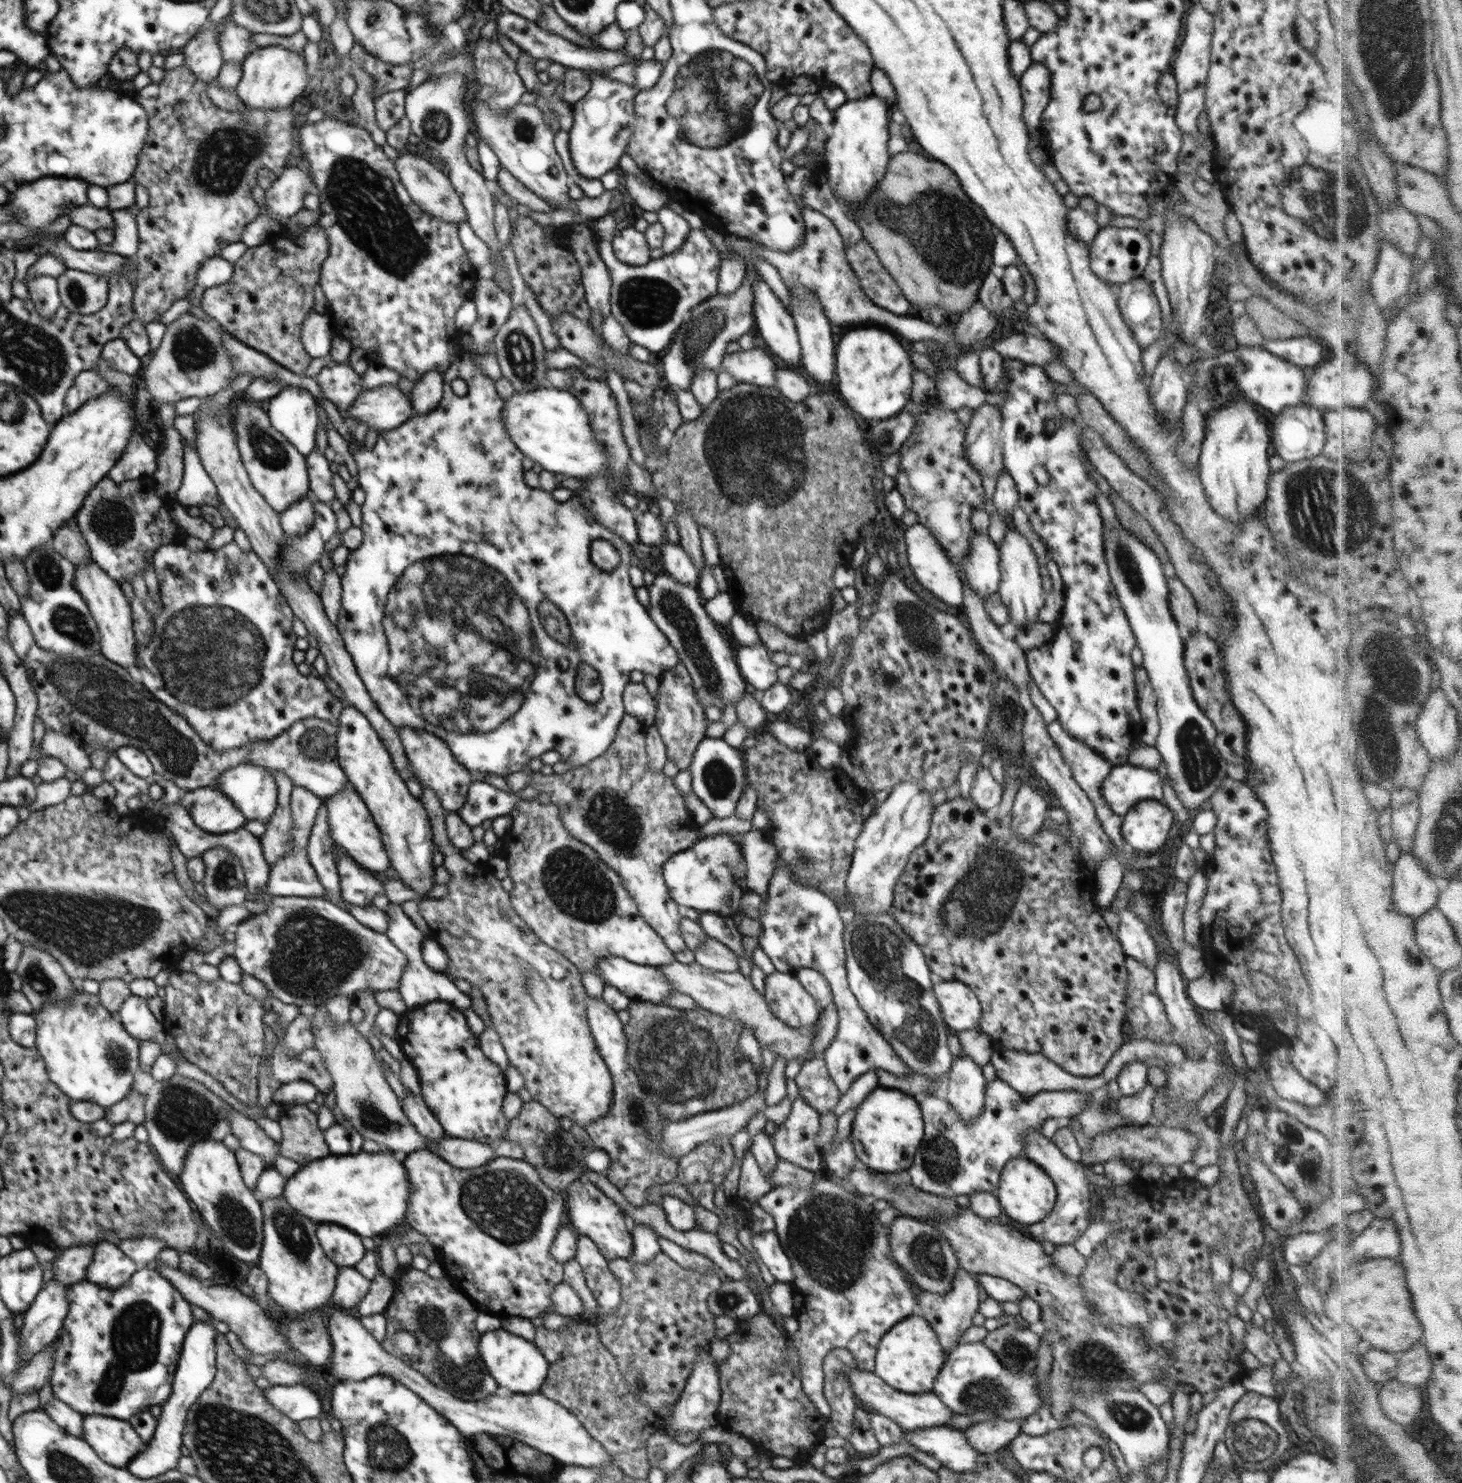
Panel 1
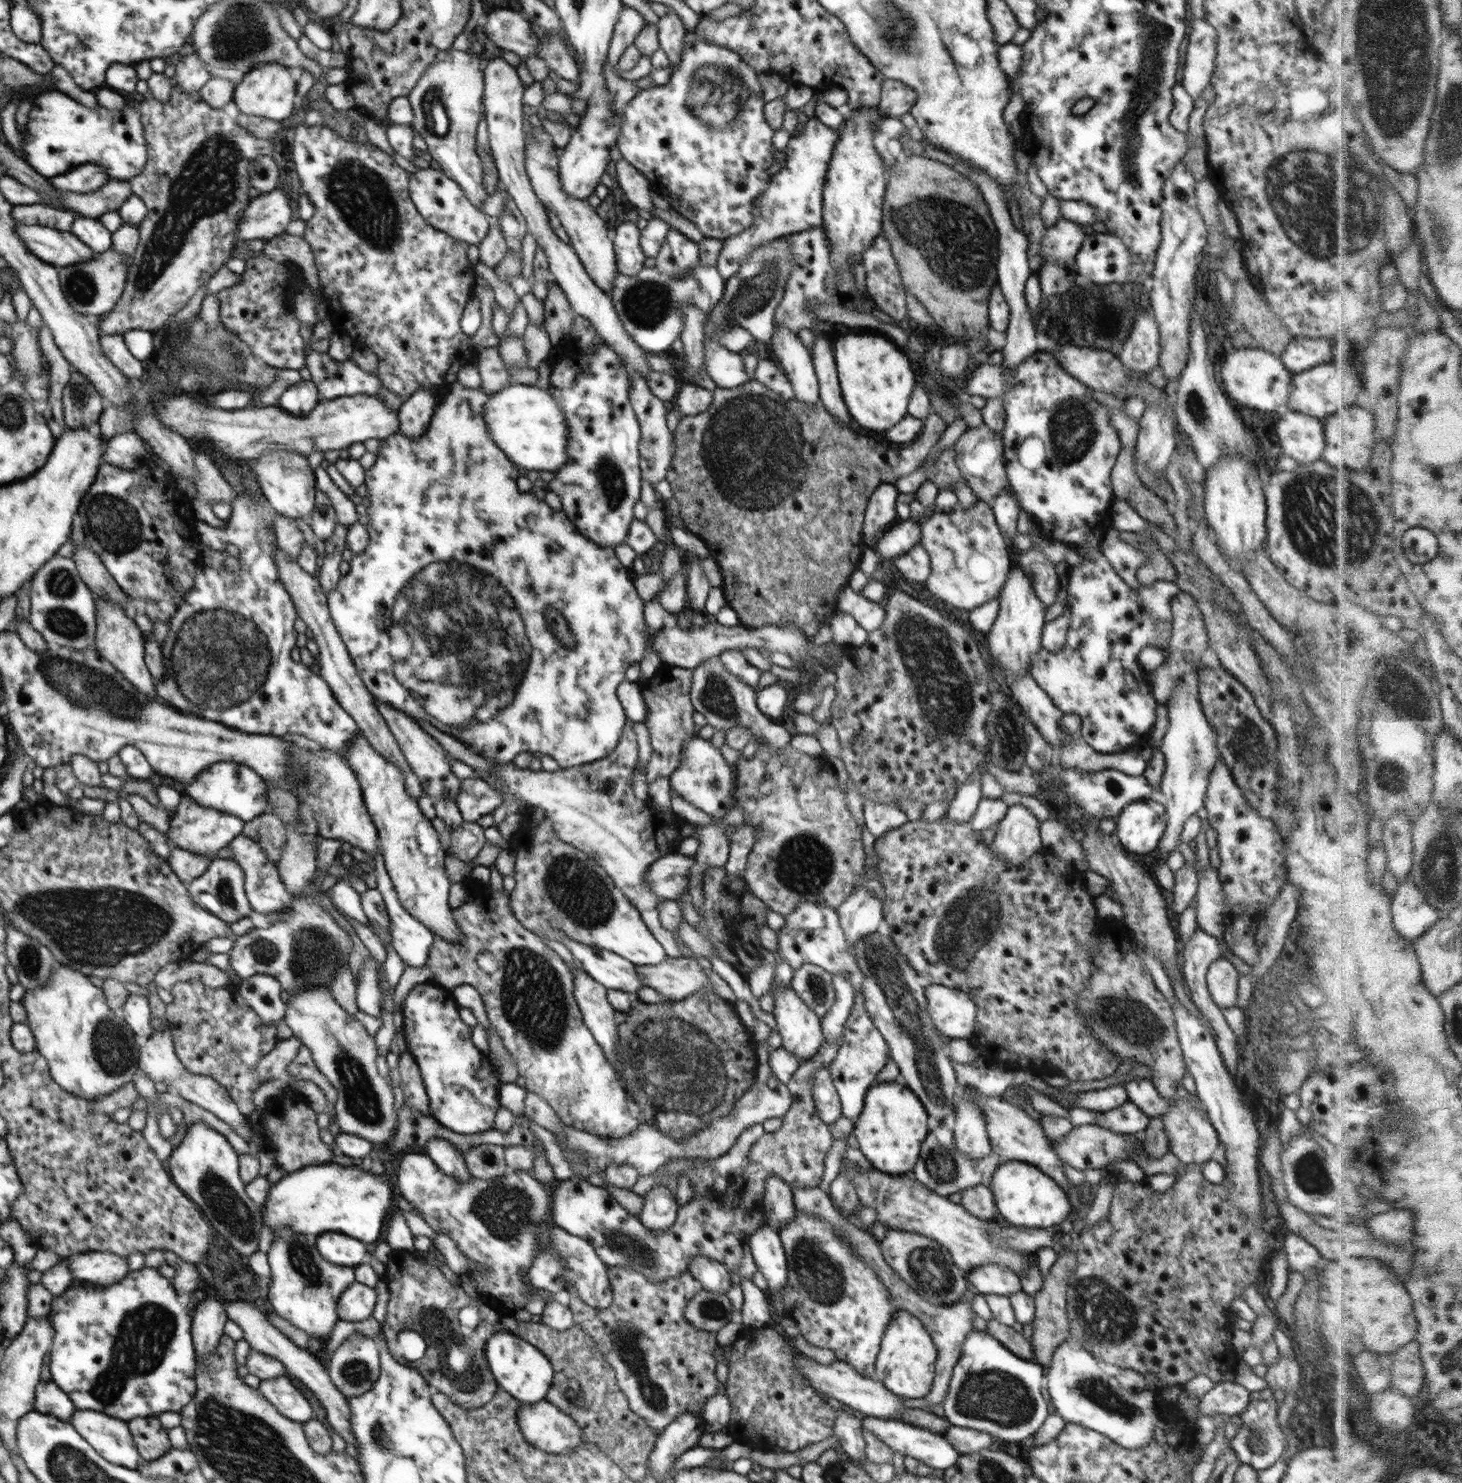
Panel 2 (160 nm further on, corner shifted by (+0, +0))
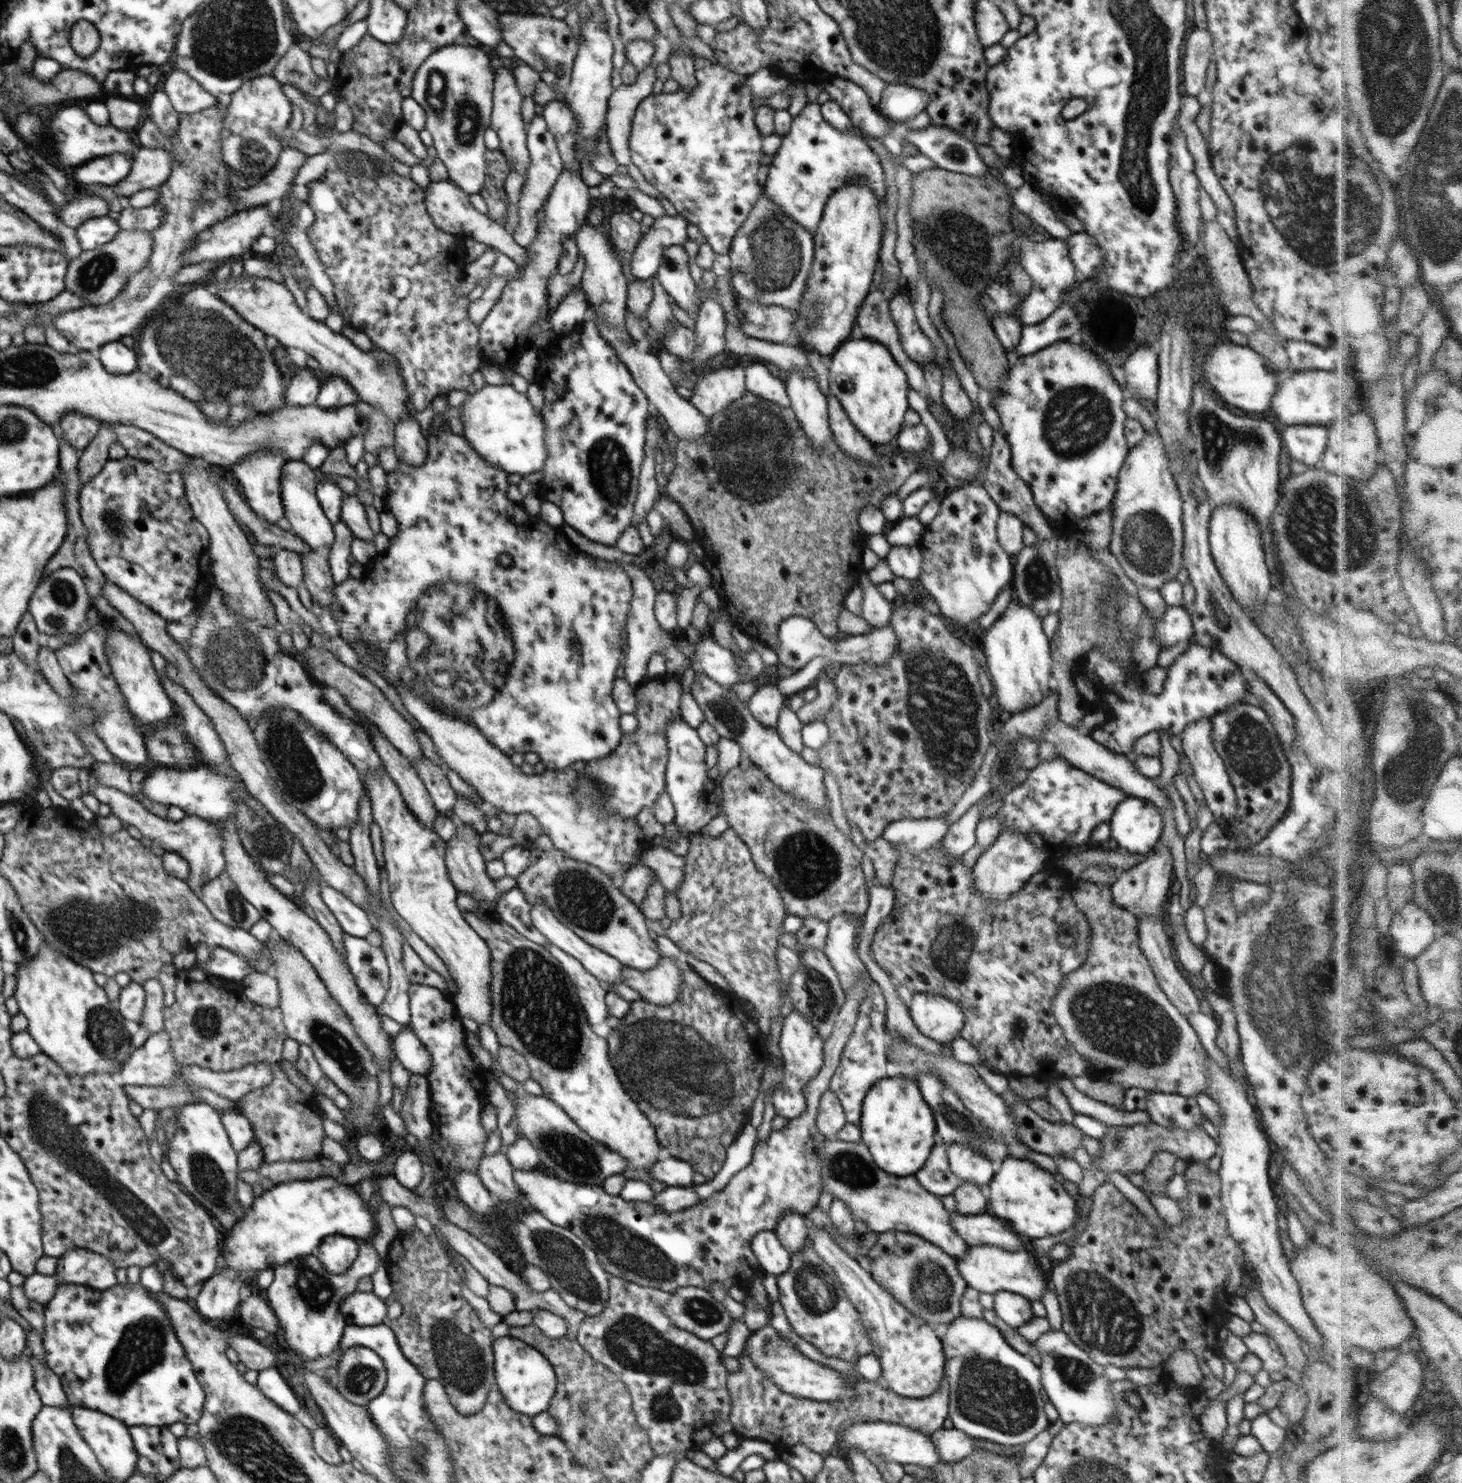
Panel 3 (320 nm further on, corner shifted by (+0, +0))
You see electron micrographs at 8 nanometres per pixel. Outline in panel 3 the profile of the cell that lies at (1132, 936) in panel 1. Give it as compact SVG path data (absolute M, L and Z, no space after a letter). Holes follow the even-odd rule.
M1193 1012L1192 1014L1186 1014L1185 1017L1188 1019L1188 1023L1192 1025L1209 1057L1215 1060L1216 1064L1224 1071L1229 1070L1225 1054L1216 1045L1215 1039L1218 1035L1219 1027L1214 1016L1208 1016L1202 1012Z

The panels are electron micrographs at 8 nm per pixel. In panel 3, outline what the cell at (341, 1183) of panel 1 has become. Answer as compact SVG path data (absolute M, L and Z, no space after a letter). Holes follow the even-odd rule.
M320 1177L315 1180L279 1183L257 1196L243 1219L234 1223L231 1231L228 1230L225 1235L224 1242L221 1242L224 1260L222 1270L202 1282L200 1293L196 1298L196 1308L202 1318L211 1325L221 1327L236 1314L234 1310L240 1302L242 1286L257 1276L259 1270L266 1270L266 1267L273 1268L277 1264L286 1264L301 1256L316 1253L320 1243L327 1236L342 1235L359 1241L370 1238L376 1232L374 1209L364 1203L358 1193L359 1189L353 1185L344 1185L332 1177Z

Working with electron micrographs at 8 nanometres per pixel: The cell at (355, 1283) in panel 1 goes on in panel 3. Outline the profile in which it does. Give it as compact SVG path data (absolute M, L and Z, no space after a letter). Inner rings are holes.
M354 1291L340 1305L346 1325L377 1326L384 1323L388 1312L385 1299L378 1298L373 1292Z

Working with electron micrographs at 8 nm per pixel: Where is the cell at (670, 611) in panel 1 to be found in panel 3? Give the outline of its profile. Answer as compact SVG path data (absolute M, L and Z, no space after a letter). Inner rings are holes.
M698 672L695 673L695 681L691 686L690 694L704 712L705 721L715 728L721 738L737 742L741 752L747 754L750 762L762 769L766 776L780 787L780 790L795 794L796 798L803 798L813 812L830 809L830 800L824 786L825 771L818 765L808 764L802 755L790 750L775 727L760 724L760 721L750 713L747 704L742 703L734 695L731 687L718 684L707 678L705 674Z

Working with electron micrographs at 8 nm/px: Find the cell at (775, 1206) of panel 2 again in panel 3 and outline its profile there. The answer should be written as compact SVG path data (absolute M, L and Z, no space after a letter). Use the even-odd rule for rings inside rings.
M785 1210L774 1232L784 1248L791 1254L797 1254L807 1242L808 1222L802 1214L796 1214L795 1210Z

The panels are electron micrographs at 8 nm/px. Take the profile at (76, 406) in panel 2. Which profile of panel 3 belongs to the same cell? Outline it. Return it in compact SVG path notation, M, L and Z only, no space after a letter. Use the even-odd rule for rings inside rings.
M75 410L69 411L59 422L61 434L69 440L75 449L84 449L98 434L102 422L89 416L84 416Z

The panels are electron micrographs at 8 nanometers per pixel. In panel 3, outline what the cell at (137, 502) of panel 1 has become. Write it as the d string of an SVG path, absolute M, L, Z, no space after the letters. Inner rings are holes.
M108 459L102 470L82 485L79 490L79 513L87 528L87 543L92 558L96 561L98 569L104 574L107 580L122 588L126 593L136 598L148 609L153 610L158 616L161 616L168 623L182 623L185 616L188 616L196 608L196 600L204 595L207 588L212 585L213 577L211 574L211 557L209 553L209 534L207 528L194 516L190 503L188 502L185 484L179 472L160 472L149 462L136 460L132 468L126 467L126 460Z

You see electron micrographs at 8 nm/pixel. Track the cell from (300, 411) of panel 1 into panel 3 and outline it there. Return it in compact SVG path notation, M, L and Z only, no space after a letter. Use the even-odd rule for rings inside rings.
M298 370L292 377L285 394L288 405L312 405L320 392L320 371Z

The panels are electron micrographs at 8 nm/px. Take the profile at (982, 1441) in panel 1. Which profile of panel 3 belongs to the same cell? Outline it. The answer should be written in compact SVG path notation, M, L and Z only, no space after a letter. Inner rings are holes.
M942 1427L932 1432L929 1437L944 1463L956 1463L976 1449L974 1438L955 1427L951 1429Z

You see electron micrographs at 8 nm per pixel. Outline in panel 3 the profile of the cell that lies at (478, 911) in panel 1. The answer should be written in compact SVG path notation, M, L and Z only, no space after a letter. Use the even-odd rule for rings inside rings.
M463 911L462 916L464 917L464 920L467 920L468 924L470 924L470 926L486 941L486 944L491 950L492 976L490 986L492 1010L490 1026L496 1033L499 1044L501 1046L512 1048L524 1056L524 1059L527 1060L527 1064L530 1068L530 1078L542 1087L545 1098L552 1100L557 1106L560 1106L560 1108L568 1114L568 1117L580 1127L580 1130L583 1130L590 1138L619 1152L620 1156L623 1156L628 1161L630 1170L642 1171L646 1174L650 1174L650 1171L652 1171L653 1166L657 1163L658 1157L660 1156L661 1144L657 1139L656 1129L654 1128L654 1125L648 1121L648 1118L639 1110L636 1102L632 1100L631 1096L624 1090L624 1086L620 1083L620 1078L616 1075L616 1070L609 1058L607 1040L600 1038L600 1036L597 1036L596 1033L594 1033L591 1024L588 1022L584 1007L581 1006L575 986L570 980L570 977L564 972L560 962L547 951L545 946L528 940L528 938L522 936L522 934L515 928L512 928L507 922L497 918L497 915L494 919L482 920L479 916L476 916L473 911Z

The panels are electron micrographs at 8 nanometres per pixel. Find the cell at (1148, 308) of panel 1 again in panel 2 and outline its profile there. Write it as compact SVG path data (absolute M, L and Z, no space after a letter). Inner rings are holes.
M1151 309L1140 310L1135 314L1130 336L1118 355L1121 365L1125 369L1140 372L1144 377L1158 366L1160 354L1160 335L1155 315Z

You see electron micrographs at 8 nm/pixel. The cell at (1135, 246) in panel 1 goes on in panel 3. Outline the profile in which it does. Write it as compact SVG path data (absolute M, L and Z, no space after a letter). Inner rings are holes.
M1086 232L1072 233L1065 239L1071 261L1081 279L1091 278L1103 263L1103 250L1096 239Z

